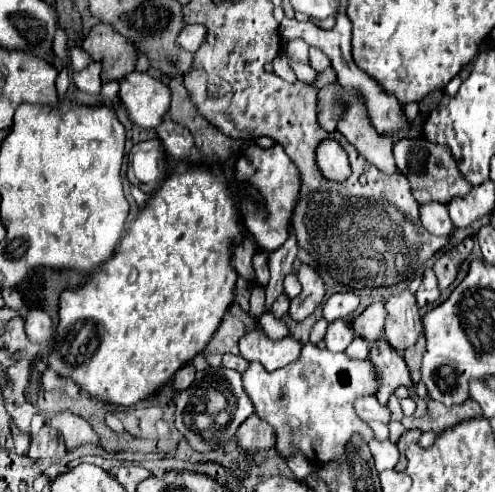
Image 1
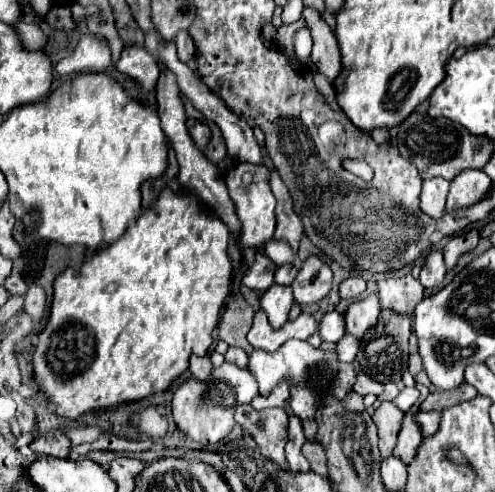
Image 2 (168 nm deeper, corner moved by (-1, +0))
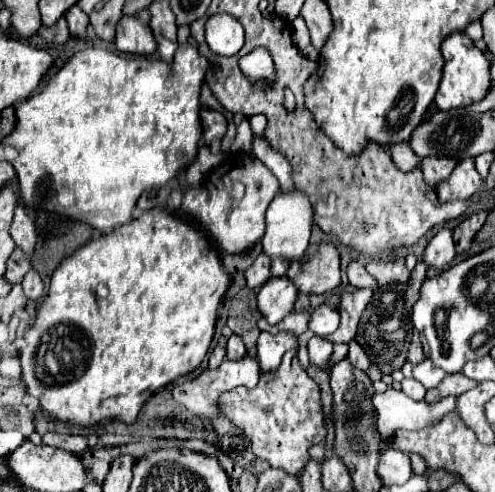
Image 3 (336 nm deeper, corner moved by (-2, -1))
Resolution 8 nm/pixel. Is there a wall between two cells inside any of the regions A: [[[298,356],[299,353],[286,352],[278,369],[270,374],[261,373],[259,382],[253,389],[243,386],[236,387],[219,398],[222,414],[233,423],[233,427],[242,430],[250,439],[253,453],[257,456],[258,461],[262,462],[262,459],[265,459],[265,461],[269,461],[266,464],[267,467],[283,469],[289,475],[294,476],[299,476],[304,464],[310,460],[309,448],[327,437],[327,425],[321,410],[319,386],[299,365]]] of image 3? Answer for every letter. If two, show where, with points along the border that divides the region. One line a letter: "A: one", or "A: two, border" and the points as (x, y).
A: one

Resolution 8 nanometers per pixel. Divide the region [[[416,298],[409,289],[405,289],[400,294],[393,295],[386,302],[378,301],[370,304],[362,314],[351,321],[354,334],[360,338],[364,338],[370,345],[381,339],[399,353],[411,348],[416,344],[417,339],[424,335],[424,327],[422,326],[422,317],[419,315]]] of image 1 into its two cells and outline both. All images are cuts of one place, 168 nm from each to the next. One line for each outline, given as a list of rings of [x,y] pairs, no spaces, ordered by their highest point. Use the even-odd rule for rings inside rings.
[[[405,289],[386,300],[384,306],[387,315],[384,341],[396,352],[404,353],[404,350],[411,348],[424,335],[415,295]]]
[[[378,301],[365,308],[362,314],[351,321],[351,325],[355,335],[374,345],[374,342],[384,339],[386,319],[384,302]]]

